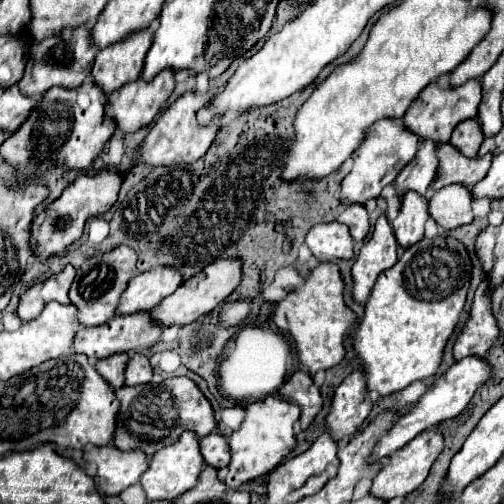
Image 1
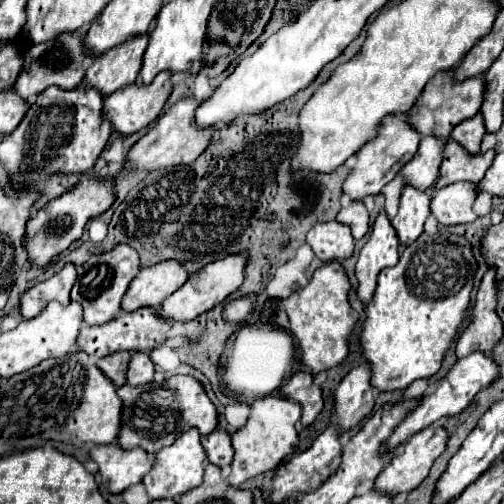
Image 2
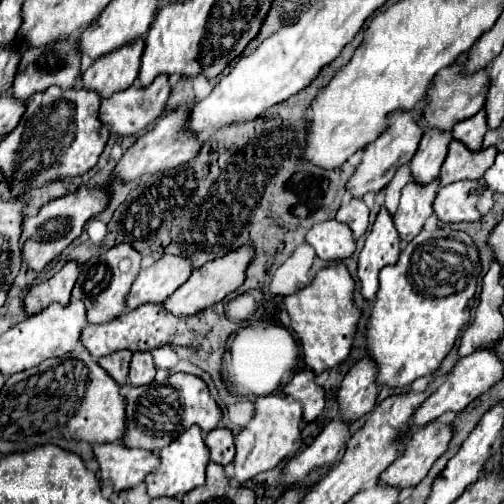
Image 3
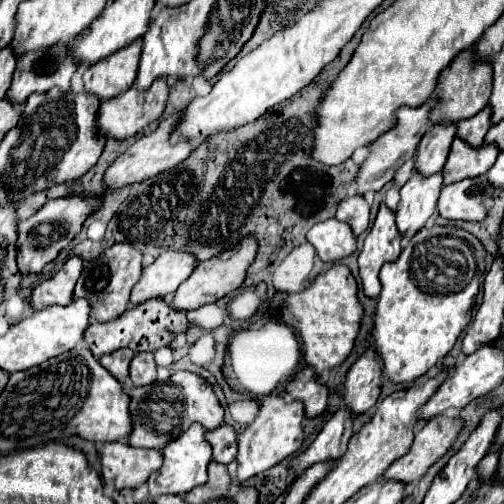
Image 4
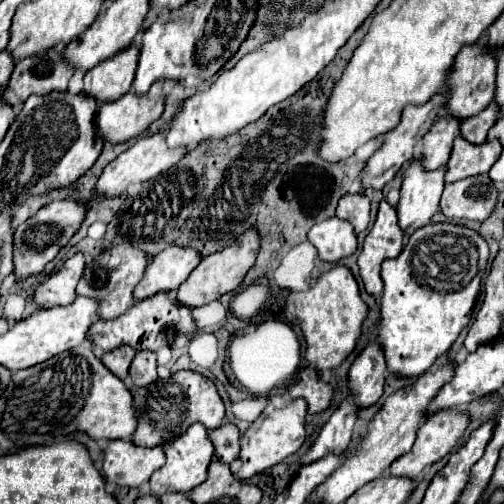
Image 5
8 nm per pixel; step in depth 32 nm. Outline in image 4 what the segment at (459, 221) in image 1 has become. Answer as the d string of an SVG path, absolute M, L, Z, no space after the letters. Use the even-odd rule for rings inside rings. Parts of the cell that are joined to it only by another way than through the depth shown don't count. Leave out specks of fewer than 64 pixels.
M486 176L460 180L442 188L440 198L436 202L438 214L446 220L484 220L486 210L482 208L482 200L486 192L492 192Z

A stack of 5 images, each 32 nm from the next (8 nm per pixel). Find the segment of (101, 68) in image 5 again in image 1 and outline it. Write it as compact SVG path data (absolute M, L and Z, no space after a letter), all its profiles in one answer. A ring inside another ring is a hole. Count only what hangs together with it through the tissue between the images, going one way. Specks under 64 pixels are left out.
M144 28L140 32L128 34L124 40L102 48L96 56L92 78L106 92L132 82L140 76L144 66L144 56L154 40L154 28Z

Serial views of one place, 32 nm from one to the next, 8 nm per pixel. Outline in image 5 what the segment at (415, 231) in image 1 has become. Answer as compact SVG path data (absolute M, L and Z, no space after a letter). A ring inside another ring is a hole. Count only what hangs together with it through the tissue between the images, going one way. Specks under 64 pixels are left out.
M414 160L408 170L398 202L398 226L410 236L414 230L428 224L432 214L438 210L440 192L444 190L444 168L436 172L424 172L420 160Z

